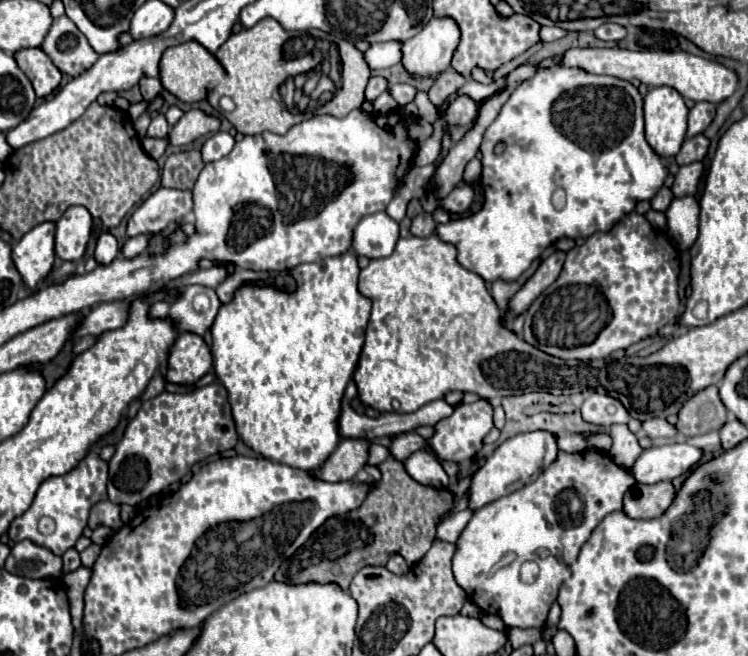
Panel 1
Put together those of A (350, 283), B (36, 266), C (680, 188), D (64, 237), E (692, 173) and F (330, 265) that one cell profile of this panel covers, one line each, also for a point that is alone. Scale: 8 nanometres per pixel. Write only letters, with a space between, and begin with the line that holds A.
A F
B
C E
D

